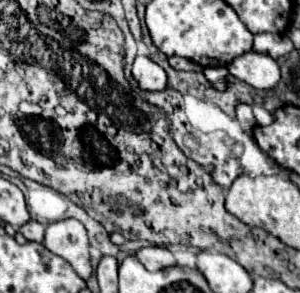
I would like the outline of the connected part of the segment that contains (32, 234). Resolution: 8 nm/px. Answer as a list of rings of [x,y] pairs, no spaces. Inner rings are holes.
[[[30,220],[30,222],[26,222],[24,226],[20,226],[20,232],[24,234],[24,238],[26,240],[30,240],[30,242],[42,242],[44,240],[44,226],[40,224],[40,222],[36,222],[36,220]]]

